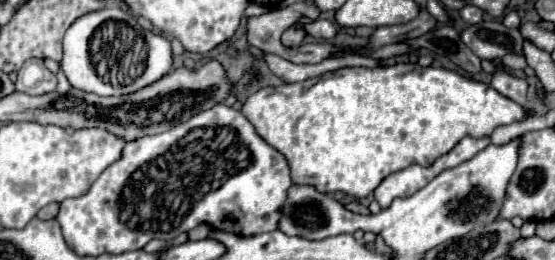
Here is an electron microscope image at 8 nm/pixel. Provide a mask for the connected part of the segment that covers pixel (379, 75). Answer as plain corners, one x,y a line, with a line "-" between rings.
396,63
372,69
348,67
300,83
264,87
246,99
242,113
264,141
286,157
294,185
312,185
316,191
326,195
338,191
356,199
366,197
382,183
384,177
412,163
420,163
424,167
432,165
466,135
490,135
498,125
508,125
528,117
524,107
500,95
486,83
442,67
420,67
416,63

